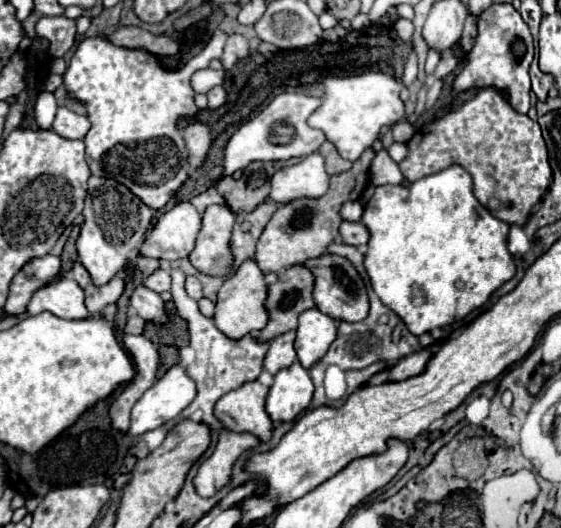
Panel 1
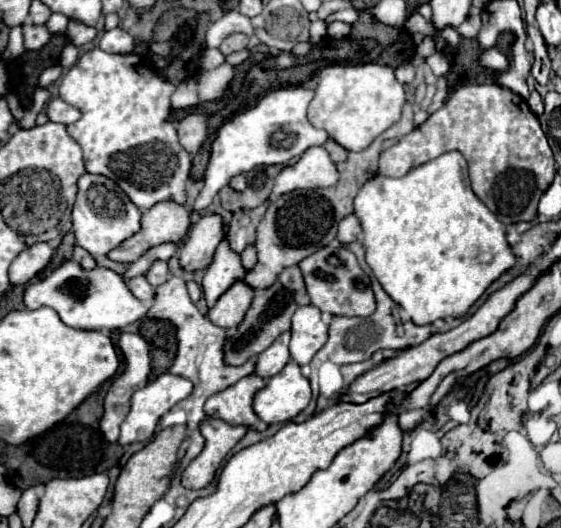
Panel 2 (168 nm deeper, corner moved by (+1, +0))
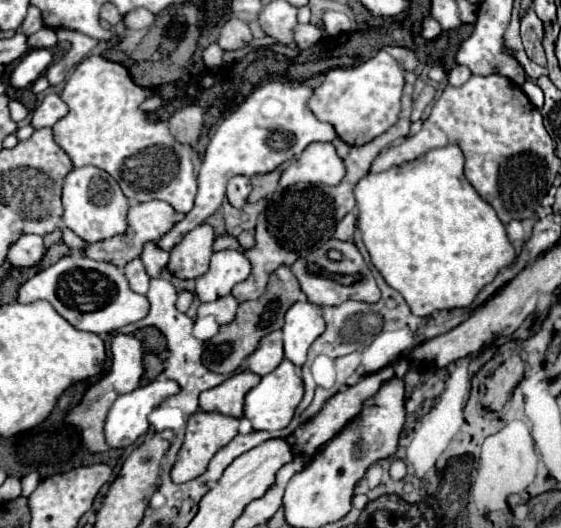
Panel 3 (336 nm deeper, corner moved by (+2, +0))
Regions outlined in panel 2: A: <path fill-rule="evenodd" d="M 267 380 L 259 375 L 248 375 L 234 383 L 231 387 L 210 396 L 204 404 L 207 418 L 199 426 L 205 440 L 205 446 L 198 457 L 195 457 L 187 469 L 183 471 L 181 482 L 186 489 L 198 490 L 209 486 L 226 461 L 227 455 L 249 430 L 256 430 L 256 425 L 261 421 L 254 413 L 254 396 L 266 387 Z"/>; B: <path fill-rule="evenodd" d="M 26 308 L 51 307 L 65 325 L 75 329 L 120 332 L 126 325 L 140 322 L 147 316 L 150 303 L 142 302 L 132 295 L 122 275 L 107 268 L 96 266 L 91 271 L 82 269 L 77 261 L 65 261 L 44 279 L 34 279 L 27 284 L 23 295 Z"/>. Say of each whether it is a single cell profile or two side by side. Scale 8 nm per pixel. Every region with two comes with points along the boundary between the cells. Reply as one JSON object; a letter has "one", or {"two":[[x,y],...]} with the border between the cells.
{"A":{"two":[[207,417],[221,418],[230,424],[242,424],[249,429]]},"B":"one"}

